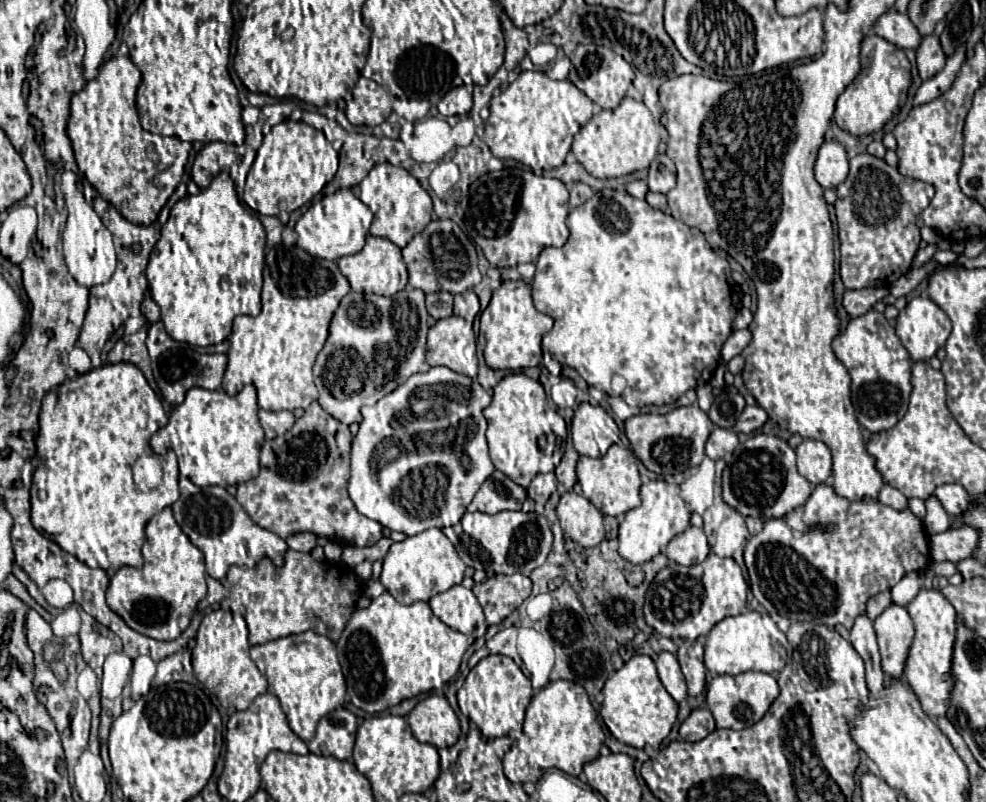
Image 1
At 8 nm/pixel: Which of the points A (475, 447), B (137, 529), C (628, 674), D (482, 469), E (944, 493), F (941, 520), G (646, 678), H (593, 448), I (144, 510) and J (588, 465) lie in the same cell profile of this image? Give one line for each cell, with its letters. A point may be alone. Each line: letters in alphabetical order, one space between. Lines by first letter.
A D
B I
C G
E
F
H
J

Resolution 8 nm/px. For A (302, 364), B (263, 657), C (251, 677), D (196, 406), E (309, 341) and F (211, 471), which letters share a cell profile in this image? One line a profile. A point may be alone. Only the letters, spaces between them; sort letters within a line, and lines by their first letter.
A E
B
C
D F

